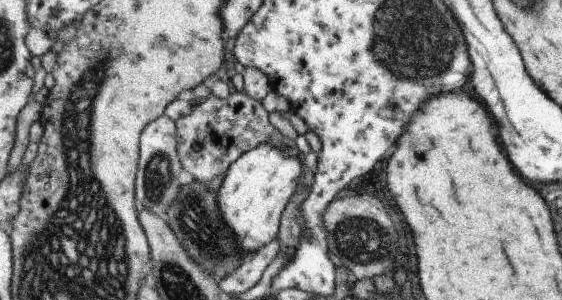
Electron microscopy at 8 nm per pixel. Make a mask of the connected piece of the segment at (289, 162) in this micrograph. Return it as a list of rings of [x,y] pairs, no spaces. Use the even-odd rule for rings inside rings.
[[[261,144],[234,162],[223,179],[218,190],[219,210],[227,226],[235,232],[245,258],[261,253],[277,240],[281,216],[298,192],[306,169],[295,153],[294,149],[285,152],[271,144]]]

